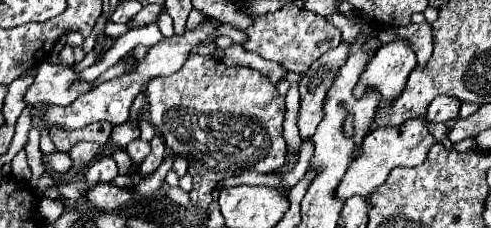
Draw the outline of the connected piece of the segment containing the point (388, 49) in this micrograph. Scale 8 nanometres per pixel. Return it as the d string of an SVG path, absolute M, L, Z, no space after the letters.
M396 37L394 41L382 45L370 59L366 71L362 73L362 83L354 93L362 95L362 87L370 85L382 93L382 103L386 103L386 99L394 99L394 95L400 95L414 67L416 67L414 49L406 39Z

